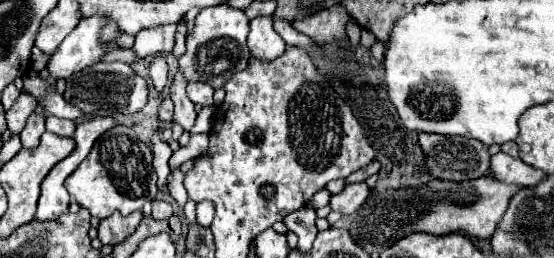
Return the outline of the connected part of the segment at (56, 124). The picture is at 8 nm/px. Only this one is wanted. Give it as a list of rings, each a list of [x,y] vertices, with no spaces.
[[[48,116],[46,118],[46,130],[60,134],[60,136],[72,136],[74,130],[76,130],[76,122],[62,120],[62,118],[56,118],[56,116]]]

